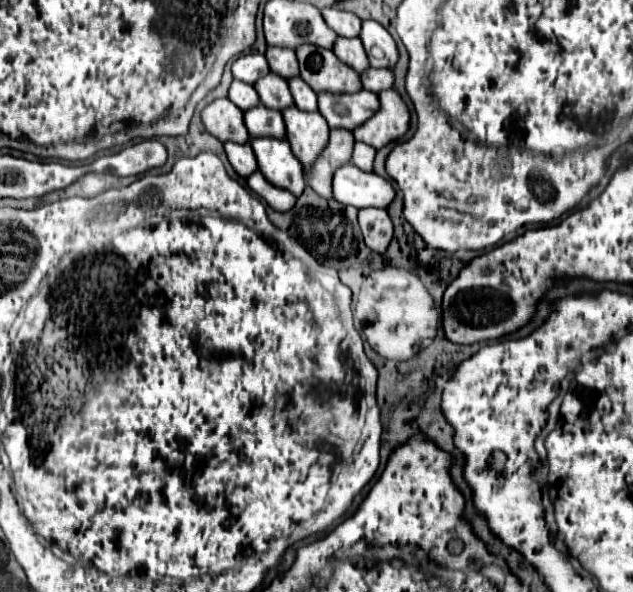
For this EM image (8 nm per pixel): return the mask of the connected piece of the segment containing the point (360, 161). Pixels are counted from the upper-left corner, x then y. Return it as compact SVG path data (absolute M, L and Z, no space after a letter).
M356 143L354 145L354 153L352 153L352 163L364 171L372 171L374 167L374 157L376 157L376 149L366 145L366 143Z

